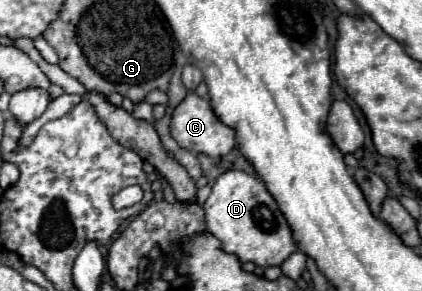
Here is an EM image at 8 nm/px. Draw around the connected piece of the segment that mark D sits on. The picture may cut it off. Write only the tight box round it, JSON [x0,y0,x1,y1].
[204,170,296,268]

